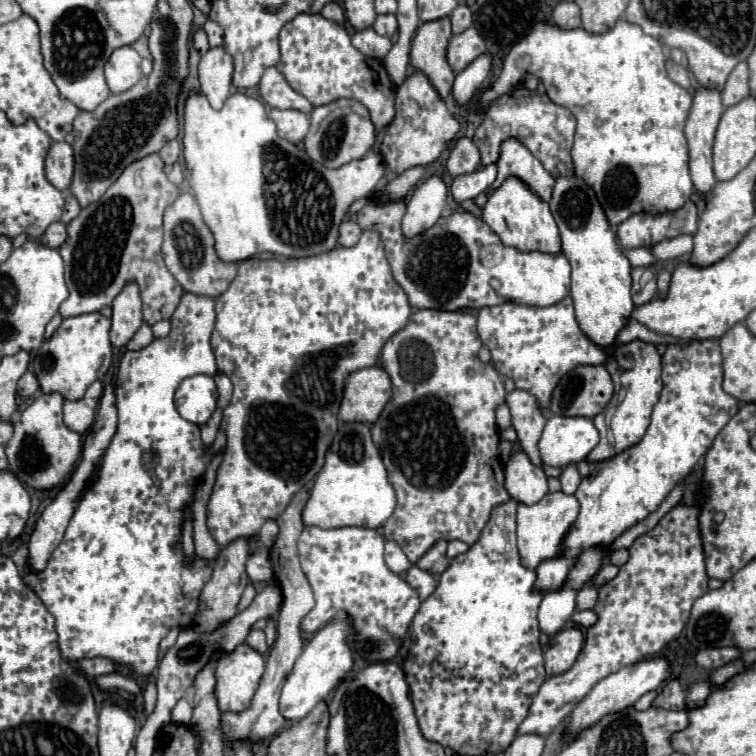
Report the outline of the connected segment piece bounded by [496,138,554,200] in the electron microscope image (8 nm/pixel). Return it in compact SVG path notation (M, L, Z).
M508 138L500 146L500 158L498 158L498 184L508 178L508 174L516 174L520 180L528 182L540 198L550 200L554 178L544 170L542 162L518 140Z

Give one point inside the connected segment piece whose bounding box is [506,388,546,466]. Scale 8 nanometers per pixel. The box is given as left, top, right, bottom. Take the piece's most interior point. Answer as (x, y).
(528, 420)

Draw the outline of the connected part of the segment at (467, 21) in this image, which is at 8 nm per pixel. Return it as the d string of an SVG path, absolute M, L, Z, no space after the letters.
M458 4L456 10L452 10L450 18L452 18L452 34L460 34L468 26L472 26L472 12L466 4Z

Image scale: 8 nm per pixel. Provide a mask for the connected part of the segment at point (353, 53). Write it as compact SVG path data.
M298 14L280 32L280 52L282 58L276 68L284 74L286 82L314 106L324 106L338 98L358 100L368 108L376 132L394 120L396 86L388 76L384 76L384 70L380 78L380 70L372 66L370 58L350 44L350 36L344 26L326 20L320 14Z

